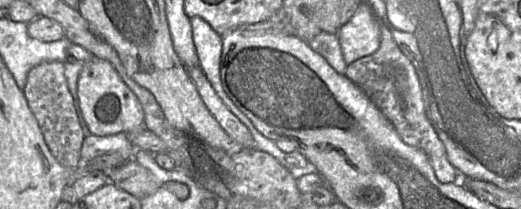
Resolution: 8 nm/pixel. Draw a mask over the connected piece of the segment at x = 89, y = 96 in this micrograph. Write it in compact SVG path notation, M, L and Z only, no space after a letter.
M94 56L87 61L78 80L77 93L83 118L92 135L107 136L144 128L141 104L109 61Z

